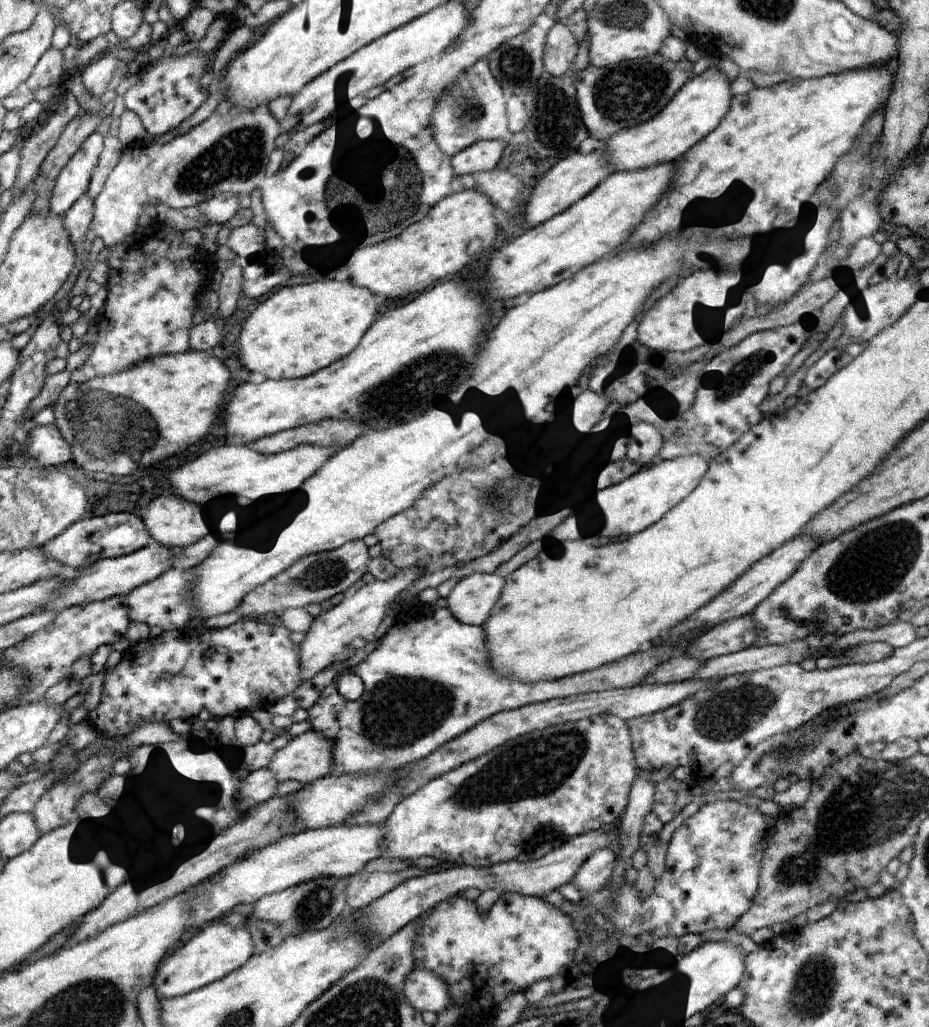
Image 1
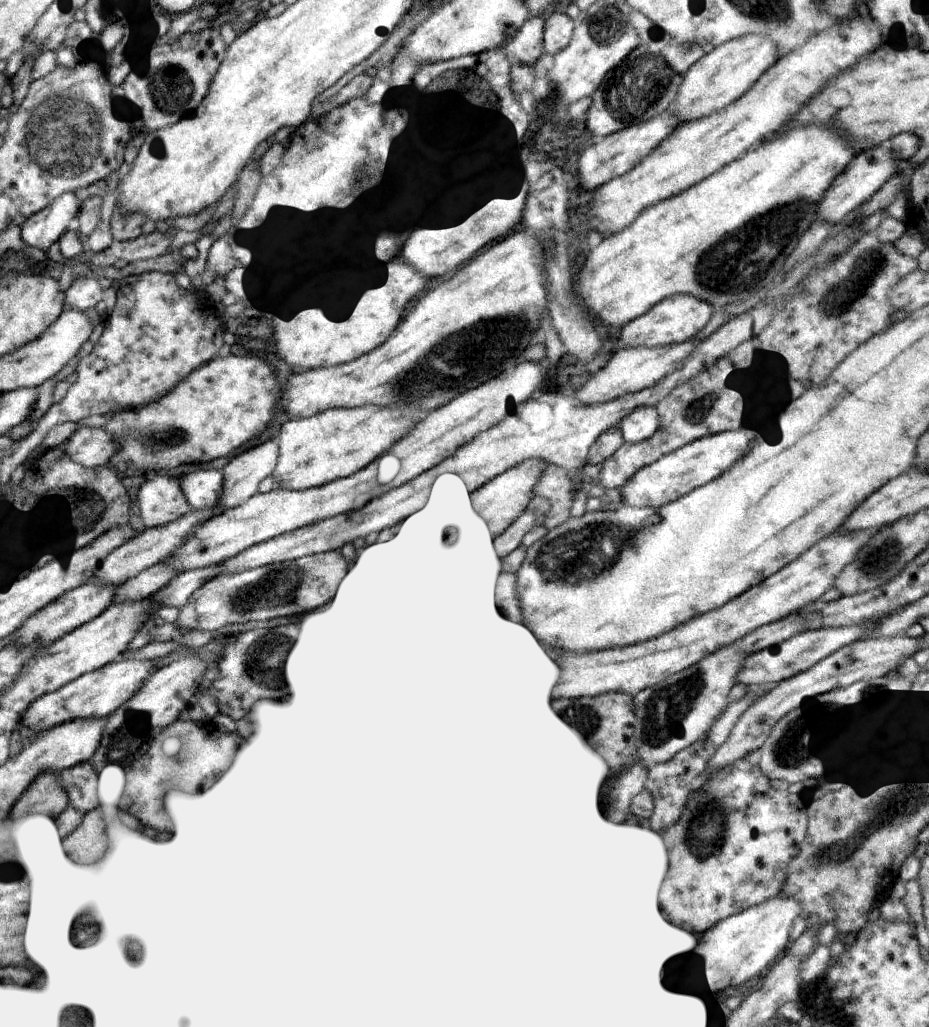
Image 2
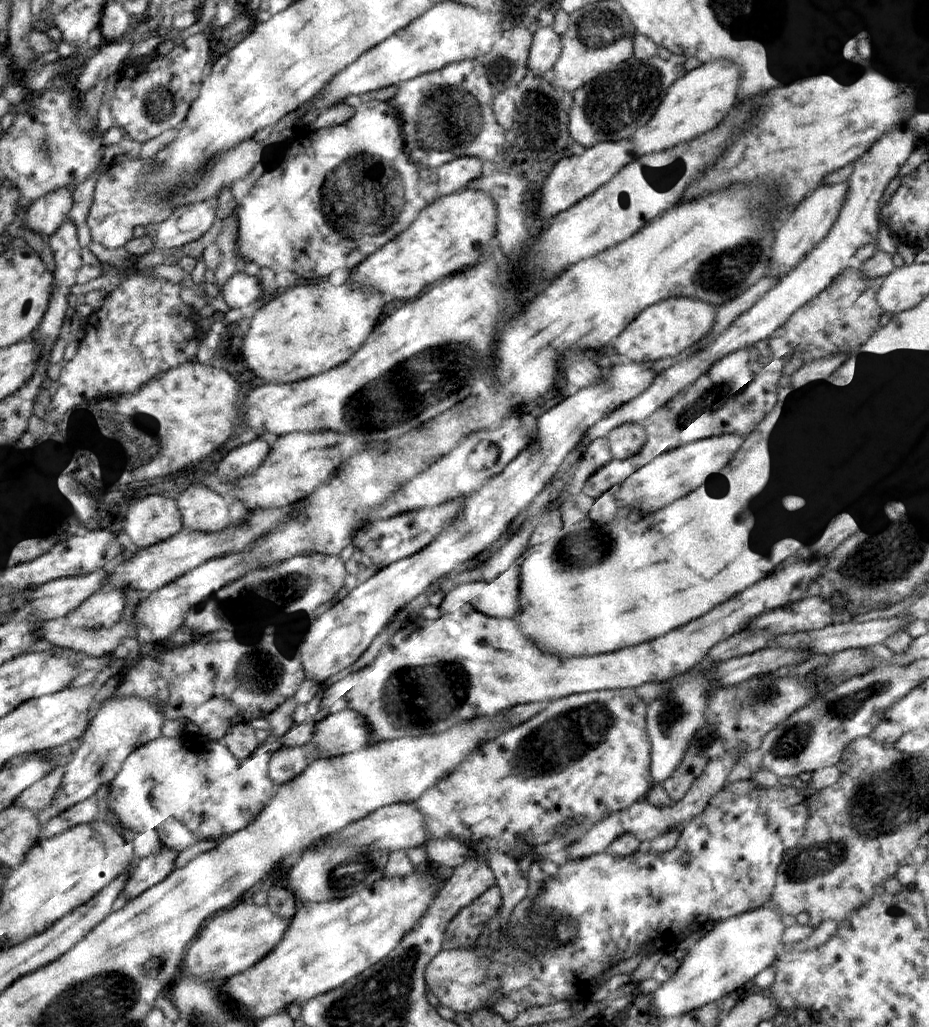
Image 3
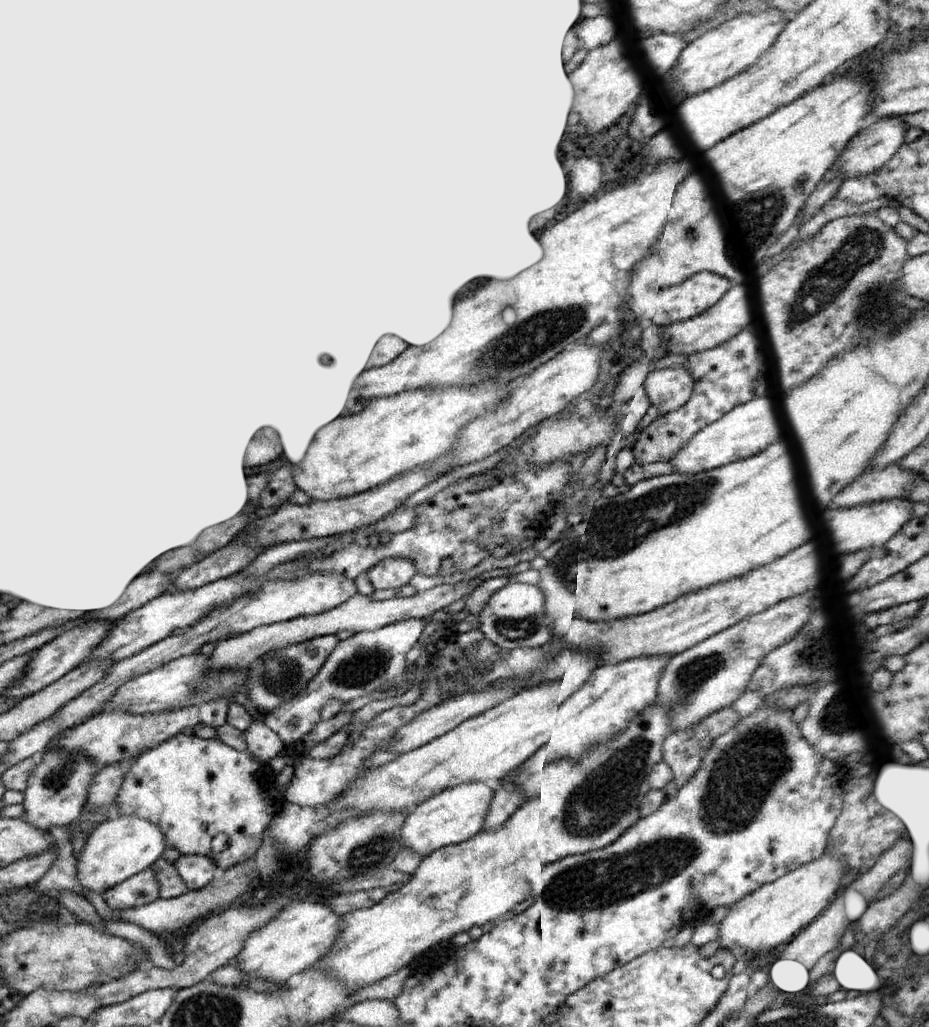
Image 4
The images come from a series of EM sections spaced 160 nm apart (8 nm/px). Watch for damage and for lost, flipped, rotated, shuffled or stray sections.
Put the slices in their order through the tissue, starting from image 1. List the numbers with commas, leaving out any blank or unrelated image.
1, 3, 2, 4

